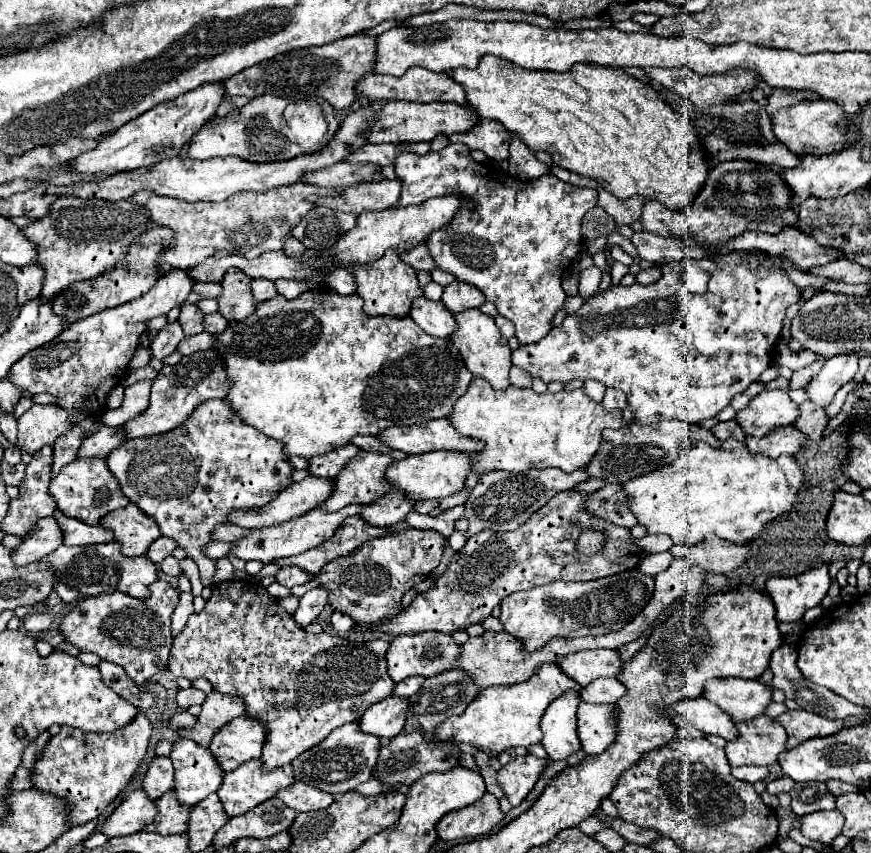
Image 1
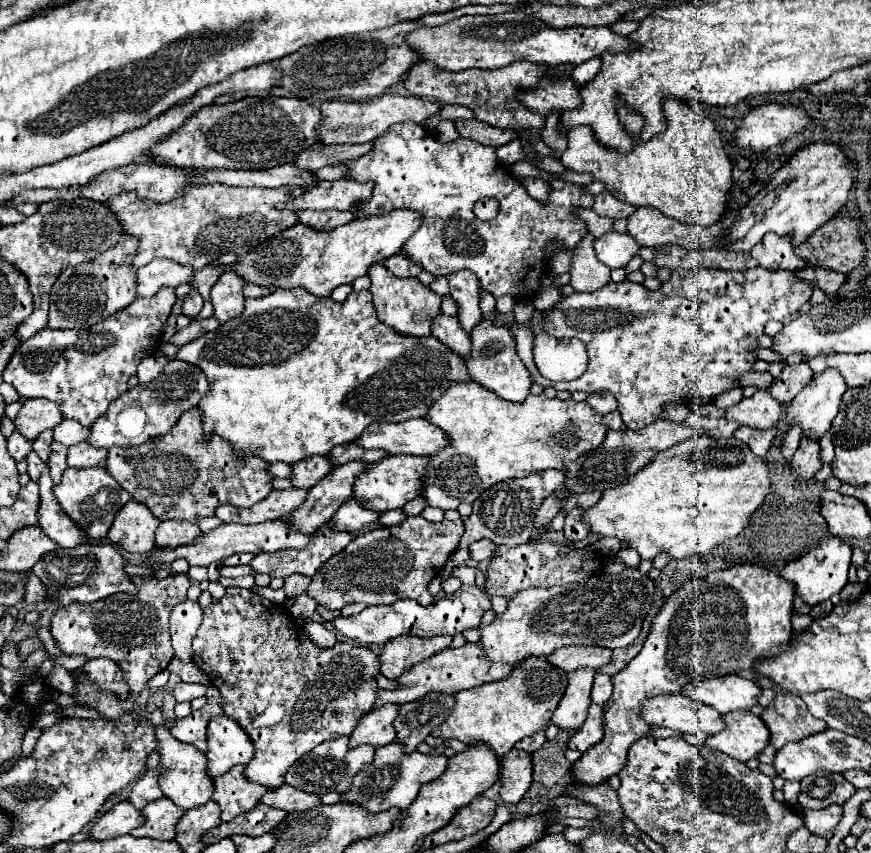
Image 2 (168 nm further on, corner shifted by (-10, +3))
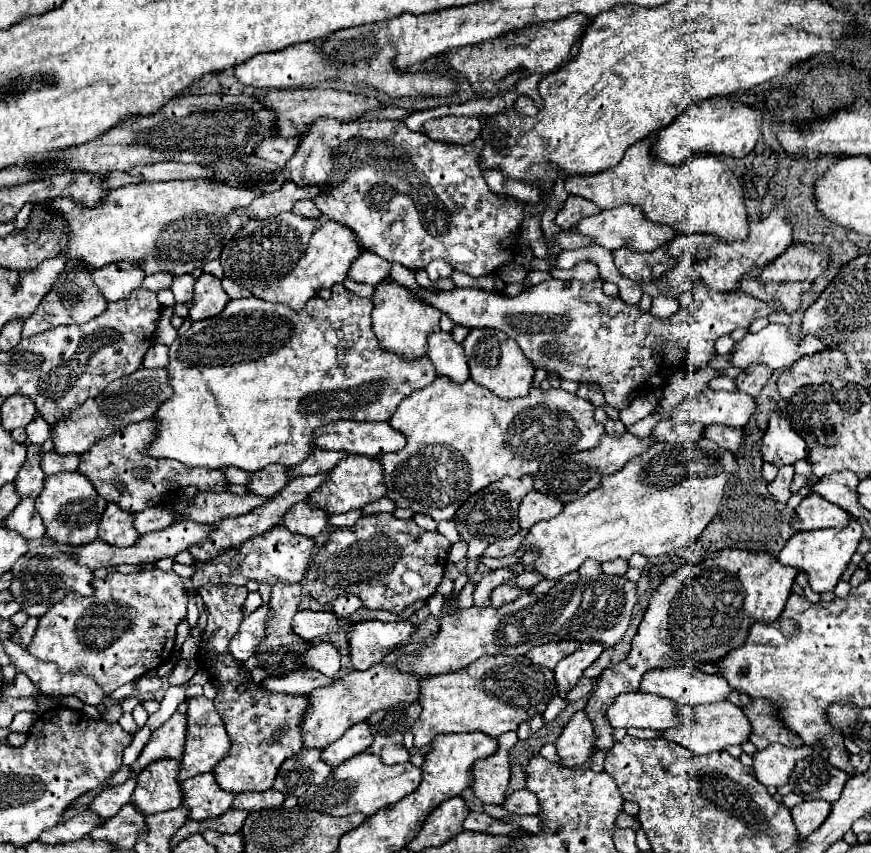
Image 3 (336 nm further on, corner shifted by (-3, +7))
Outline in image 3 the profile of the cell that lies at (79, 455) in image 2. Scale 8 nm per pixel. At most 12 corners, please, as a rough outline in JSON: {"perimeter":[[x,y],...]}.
{"perimeter":[[59,454],[43,456],[45,474],[73,472],[79,468],[81,454]]}

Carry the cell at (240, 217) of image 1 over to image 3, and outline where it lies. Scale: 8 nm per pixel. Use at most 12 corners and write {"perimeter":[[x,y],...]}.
{"perimeter":[[203,178],[51,200],[65,254],[181,276],[219,258],[261,194]]}

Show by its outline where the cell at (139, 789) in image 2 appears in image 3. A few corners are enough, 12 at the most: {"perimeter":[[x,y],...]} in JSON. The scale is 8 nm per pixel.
{"perimeter":[[137,778],[105,788],[89,804],[103,818],[113,818],[131,802]]}

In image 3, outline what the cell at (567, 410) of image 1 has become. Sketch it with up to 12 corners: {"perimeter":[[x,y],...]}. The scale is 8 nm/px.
{"perimeter":[[471,378],[415,390],[379,458],[399,508],[471,494],[595,448],[563,388],[501,400]]}

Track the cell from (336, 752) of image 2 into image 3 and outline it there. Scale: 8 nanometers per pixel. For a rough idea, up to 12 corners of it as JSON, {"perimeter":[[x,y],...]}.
{"perimeter":[[321,748],[285,760],[273,788],[303,796],[329,780],[335,768]]}

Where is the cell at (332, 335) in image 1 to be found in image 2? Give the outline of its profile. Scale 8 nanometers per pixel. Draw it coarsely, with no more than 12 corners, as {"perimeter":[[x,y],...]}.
{"perimeter":[[368,290],[246,298],[184,344],[204,440],[294,464],[466,364]]}

